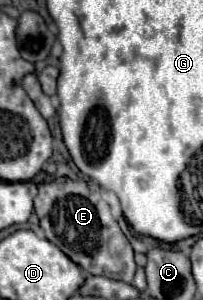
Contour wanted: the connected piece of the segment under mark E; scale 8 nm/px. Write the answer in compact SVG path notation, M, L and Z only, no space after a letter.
M71 179L43 183L39 185L39 195L35 199L35 213L41 219L45 237L83 271L89 275L113 275L113 279L131 283L135 275L133 249L113 219L99 189Z

